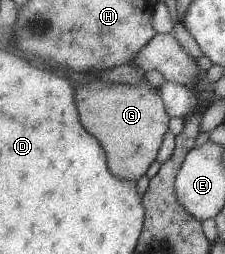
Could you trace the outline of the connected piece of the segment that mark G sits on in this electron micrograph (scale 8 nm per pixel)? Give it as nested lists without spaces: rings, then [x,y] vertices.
[[[99,76],[91,82],[79,82],[77,86],[77,106],[81,120],[91,134],[97,135],[108,151],[112,174],[117,178],[139,180],[159,156],[160,146],[170,130],[170,115],[159,88],[151,83],[119,84],[105,82]]]

